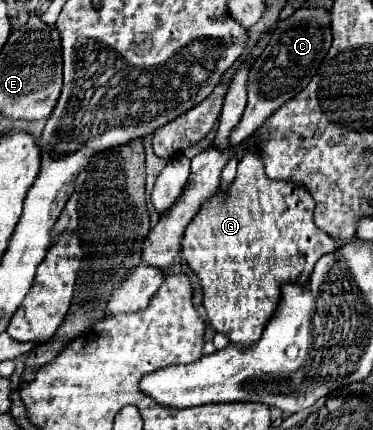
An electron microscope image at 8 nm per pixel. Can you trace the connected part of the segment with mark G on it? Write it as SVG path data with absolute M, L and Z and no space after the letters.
M247 151L237 165L235 181L223 191L219 189L209 197L197 211L195 219L185 229L181 253L189 267L197 273L203 285L203 307L207 309L209 323L225 333L235 345L255 343L269 317L275 311L275 305L281 297L281 281L307 281L309 273L315 267L315 261L337 249L335 239L323 233L313 223L315 201L311 193L295 185L293 181L271 181L265 175L263 159L255 151Z

